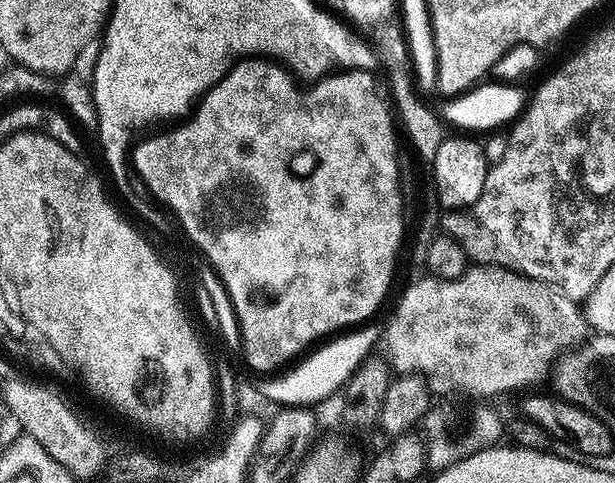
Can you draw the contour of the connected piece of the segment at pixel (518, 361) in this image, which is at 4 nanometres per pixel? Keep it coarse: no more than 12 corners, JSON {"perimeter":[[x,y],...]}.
{"perimeter":[[508,268],[423,278],[382,328],[433,393],[532,390],[589,335]]}

